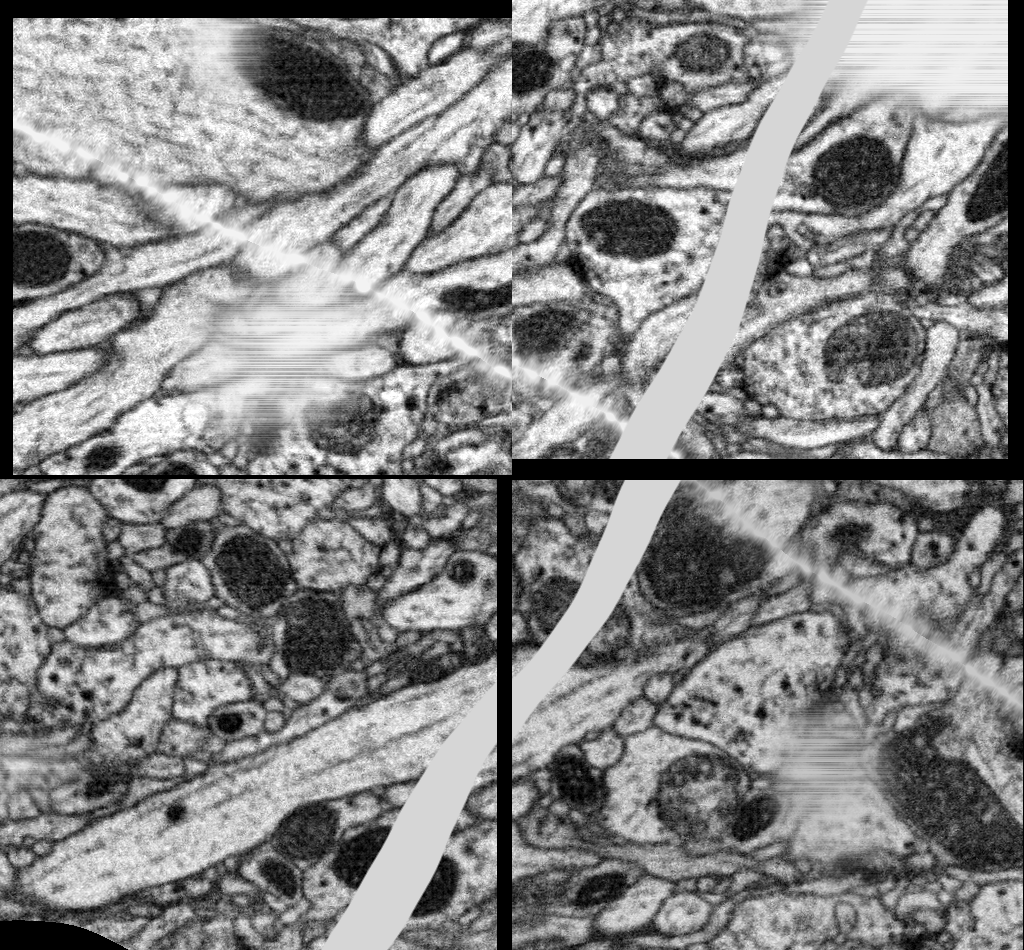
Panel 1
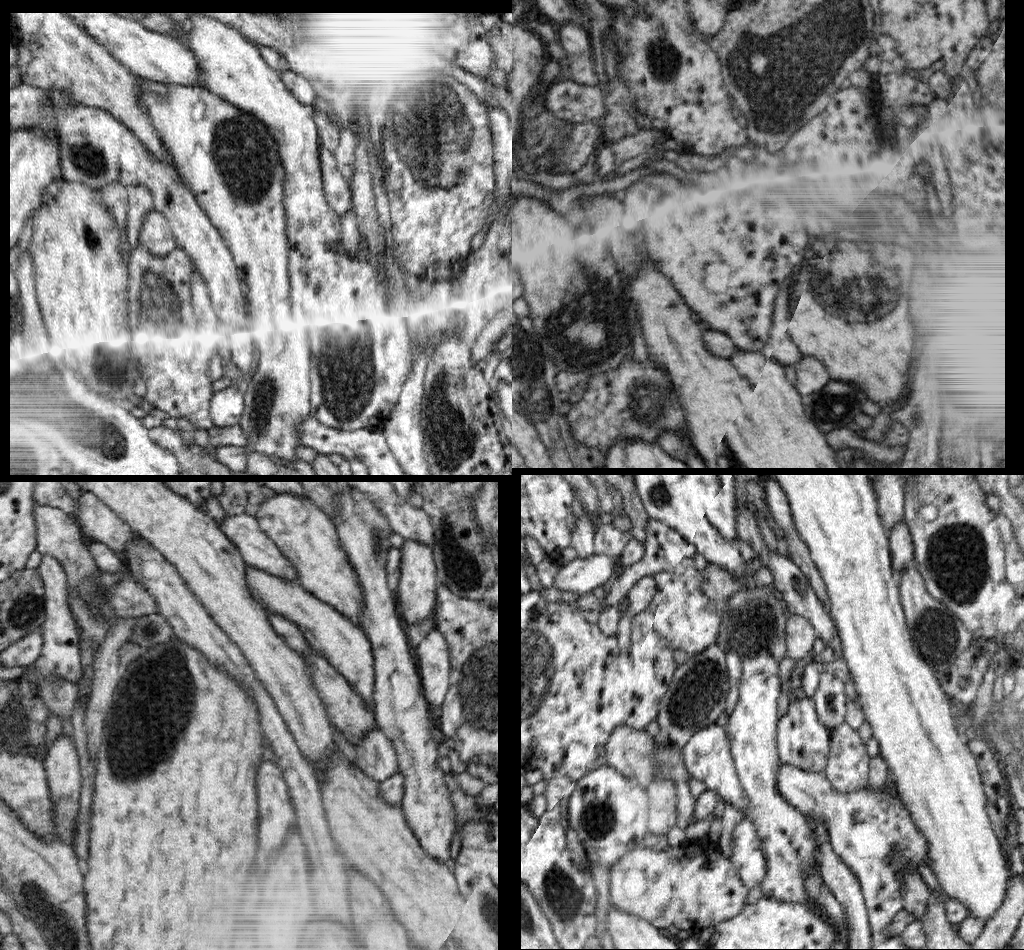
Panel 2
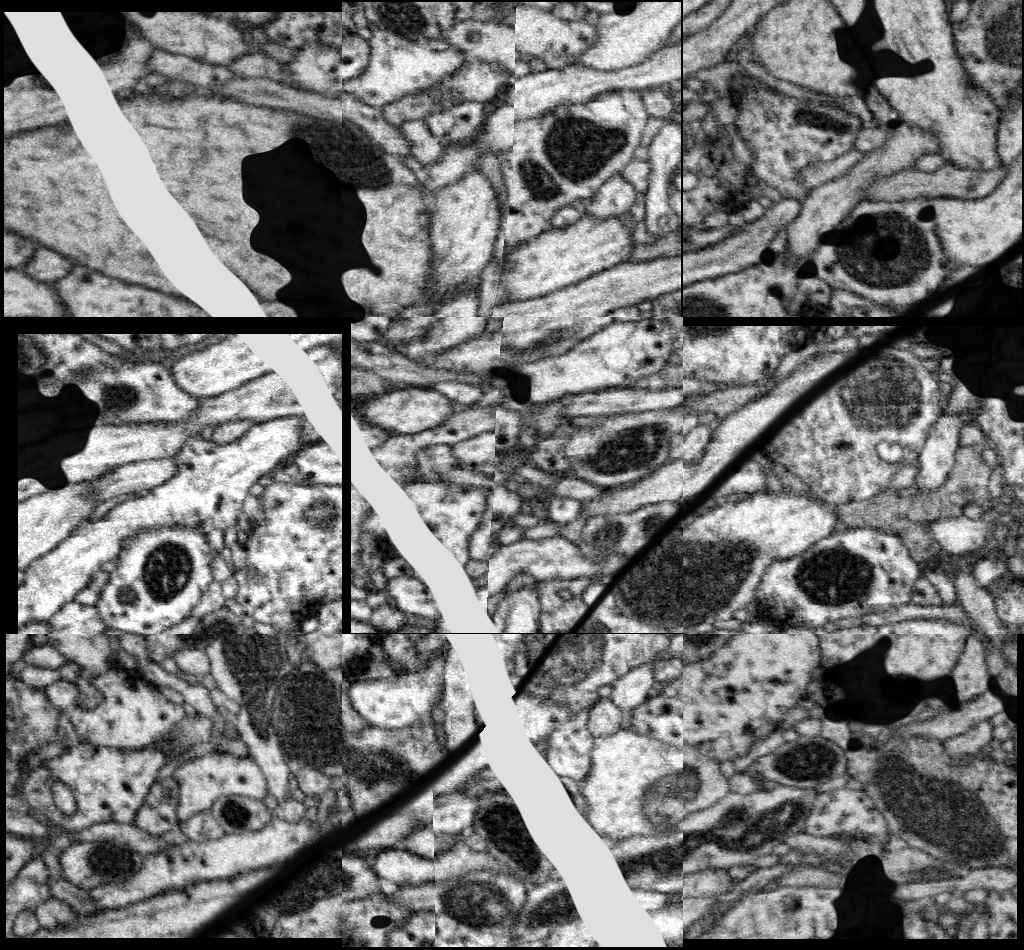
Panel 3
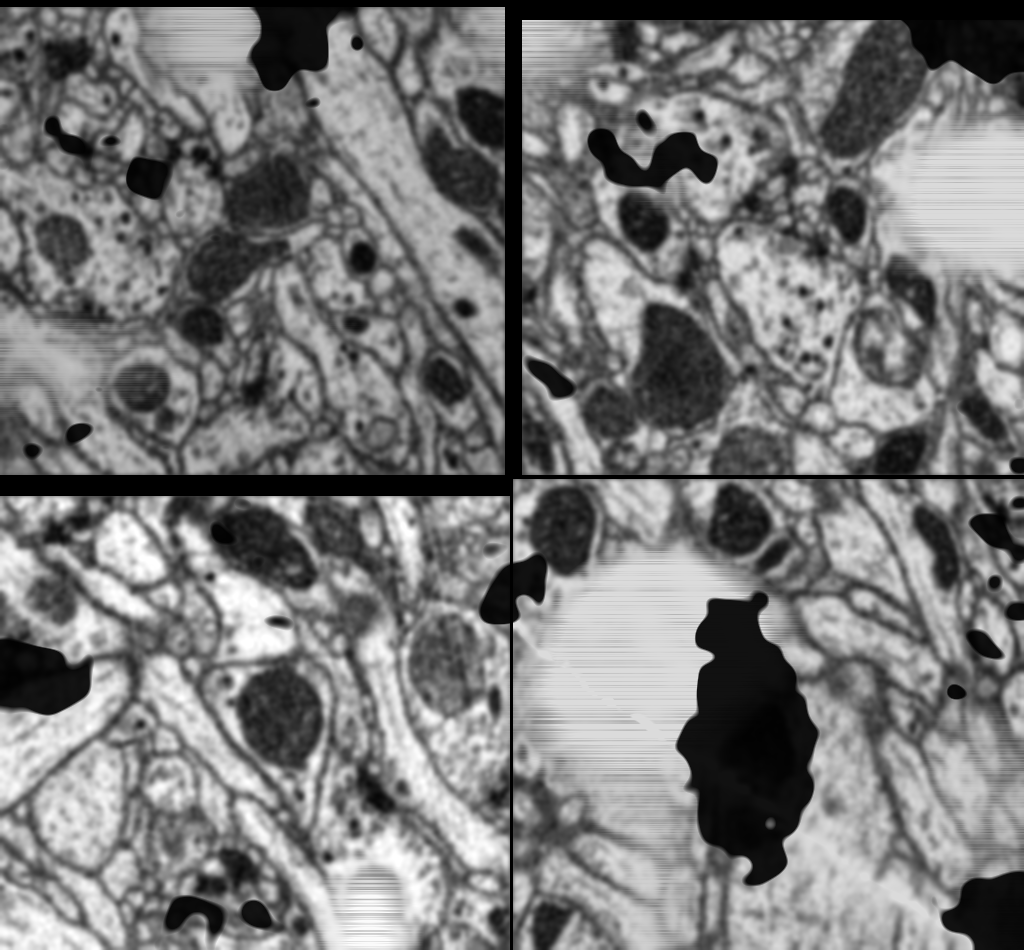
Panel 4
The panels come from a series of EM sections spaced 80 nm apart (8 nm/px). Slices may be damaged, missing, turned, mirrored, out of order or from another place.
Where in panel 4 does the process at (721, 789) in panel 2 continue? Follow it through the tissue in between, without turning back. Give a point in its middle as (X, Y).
(240, 316)

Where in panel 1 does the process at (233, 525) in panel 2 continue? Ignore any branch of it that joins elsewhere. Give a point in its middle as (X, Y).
(457, 204)

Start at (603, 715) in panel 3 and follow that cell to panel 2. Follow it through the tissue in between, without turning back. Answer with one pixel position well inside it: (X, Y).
(751, 363)

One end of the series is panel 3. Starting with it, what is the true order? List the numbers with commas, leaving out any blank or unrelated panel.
3, 4, 1, 2

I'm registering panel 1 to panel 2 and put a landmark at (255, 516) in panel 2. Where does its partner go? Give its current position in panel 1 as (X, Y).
(500, 184)

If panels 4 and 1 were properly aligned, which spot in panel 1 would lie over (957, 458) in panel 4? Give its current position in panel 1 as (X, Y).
(576, 848)

